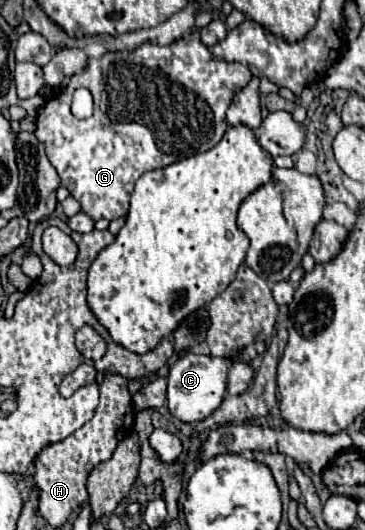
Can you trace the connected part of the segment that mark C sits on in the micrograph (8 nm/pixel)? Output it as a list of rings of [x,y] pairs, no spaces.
[[[187,352],[181,356],[169,370],[169,386],[167,386],[167,406],[169,412],[181,422],[201,422],[219,408],[227,390],[227,370],[229,364],[225,358],[201,356]]]

